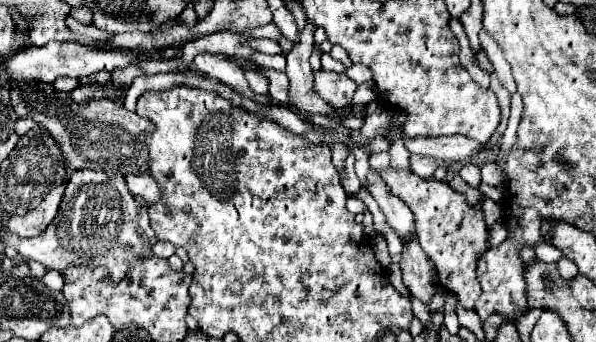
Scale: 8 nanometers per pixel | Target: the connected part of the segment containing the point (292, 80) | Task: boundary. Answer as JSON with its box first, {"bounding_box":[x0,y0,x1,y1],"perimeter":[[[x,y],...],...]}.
{"bounding_box":[287,23,351,117],"perimeter":[[[309,23],[299,33],[299,43],[293,45],[293,51],[287,55],[287,77],[289,77],[289,103],[293,111],[301,115],[335,115],[335,117],[347,117],[351,115],[351,107],[335,109],[327,101],[323,101],[313,91],[313,69],[309,65],[309,55],[313,51],[313,33],[315,27]]]}

